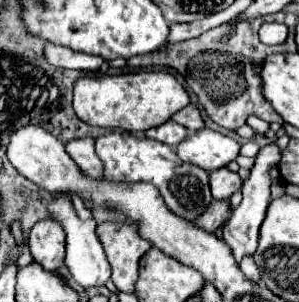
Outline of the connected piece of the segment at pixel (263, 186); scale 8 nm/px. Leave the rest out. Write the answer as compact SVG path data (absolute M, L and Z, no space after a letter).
M275 143L271 145L265 145L259 155L255 157L255 165L251 169L251 175L249 179L243 183L243 201L237 209L231 211L231 219L225 223L223 227L223 241L229 243L229 249L233 251L235 255L235 261L241 263L243 257L247 255L253 255L257 251L257 245L259 245L259 227L263 223L263 217L265 217L265 211L267 211L267 205L271 203L271 195L269 195L269 185L271 185L271 179L269 179L269 169L273 165L277 165L281 159L281 153L277 149Z

